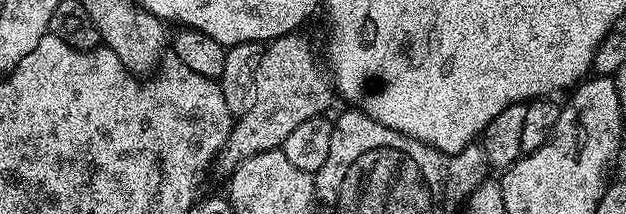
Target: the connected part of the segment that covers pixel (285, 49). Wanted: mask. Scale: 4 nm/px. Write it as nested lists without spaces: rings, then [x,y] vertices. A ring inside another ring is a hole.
[[[303,33],[282,35],[280,39],[272,39],[264,46],[261,65],[257,65],[257,99],[253,101],[253,107],[249,113],[238,116],[234,120],[229,137],[217,156],[217,167],[224,173],[230,173],[240,167],[245,159],[253,157],[257,153],[265,153],[282,148],[285,137],[297,129],[297,125],[309,121],[313,117],[327,113],[331,107],[331,95],[333,96],[333,83],[325,74],[324,68],[315,60],[315,51],[311,48],[309,40]]]

